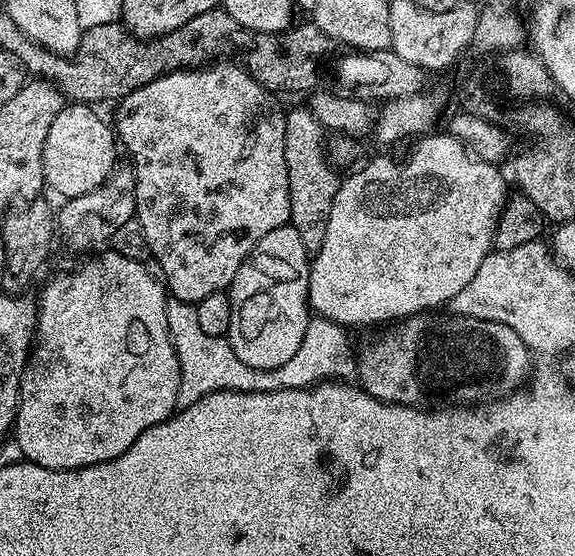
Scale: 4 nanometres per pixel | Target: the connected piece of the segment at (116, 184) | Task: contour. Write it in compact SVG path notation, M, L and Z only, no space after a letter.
M130 166L115 167L113 174L105 184L96 190L65 201L62 209L56 212L56 228L66 240L74 239L78 248L94 248L97 244L105 245L124 226L124 222L135 219L136 190L134 189L134 169Z

